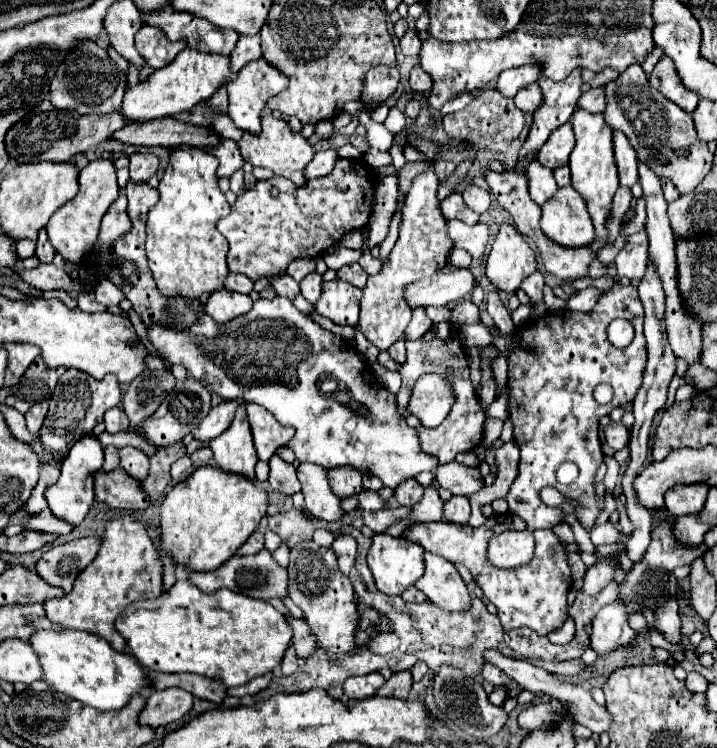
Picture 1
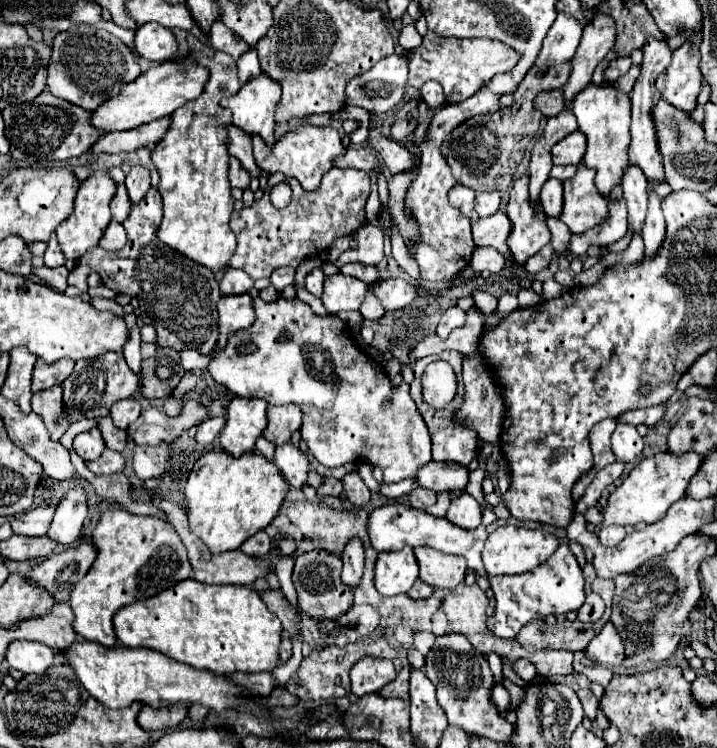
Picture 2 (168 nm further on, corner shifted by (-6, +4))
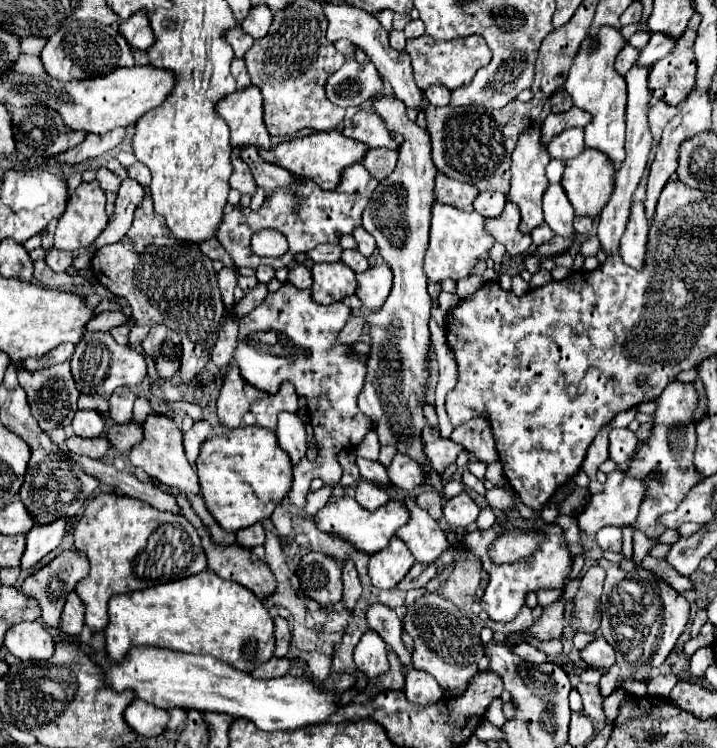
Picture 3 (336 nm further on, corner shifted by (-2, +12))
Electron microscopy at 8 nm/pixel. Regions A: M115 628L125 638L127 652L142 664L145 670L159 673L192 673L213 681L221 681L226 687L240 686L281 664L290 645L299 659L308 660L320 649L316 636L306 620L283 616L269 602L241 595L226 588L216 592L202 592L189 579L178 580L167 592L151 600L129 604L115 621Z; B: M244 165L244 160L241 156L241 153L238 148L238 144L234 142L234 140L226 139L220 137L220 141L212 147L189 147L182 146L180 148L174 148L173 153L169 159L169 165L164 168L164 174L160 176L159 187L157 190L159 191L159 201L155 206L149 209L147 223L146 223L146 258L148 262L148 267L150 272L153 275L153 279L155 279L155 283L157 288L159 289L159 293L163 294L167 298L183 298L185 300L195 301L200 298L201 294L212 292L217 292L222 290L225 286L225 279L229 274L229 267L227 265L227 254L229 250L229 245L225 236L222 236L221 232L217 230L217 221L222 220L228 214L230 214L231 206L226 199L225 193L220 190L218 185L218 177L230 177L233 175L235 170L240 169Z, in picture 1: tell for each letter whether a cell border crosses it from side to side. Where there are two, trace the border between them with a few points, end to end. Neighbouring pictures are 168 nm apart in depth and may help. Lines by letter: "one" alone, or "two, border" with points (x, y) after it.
A: two, border (286, 617), (286, 621), (293, 632), (292, 644)
B: two, border (203, 147), (218, 162), (215, 171), (217, 177)

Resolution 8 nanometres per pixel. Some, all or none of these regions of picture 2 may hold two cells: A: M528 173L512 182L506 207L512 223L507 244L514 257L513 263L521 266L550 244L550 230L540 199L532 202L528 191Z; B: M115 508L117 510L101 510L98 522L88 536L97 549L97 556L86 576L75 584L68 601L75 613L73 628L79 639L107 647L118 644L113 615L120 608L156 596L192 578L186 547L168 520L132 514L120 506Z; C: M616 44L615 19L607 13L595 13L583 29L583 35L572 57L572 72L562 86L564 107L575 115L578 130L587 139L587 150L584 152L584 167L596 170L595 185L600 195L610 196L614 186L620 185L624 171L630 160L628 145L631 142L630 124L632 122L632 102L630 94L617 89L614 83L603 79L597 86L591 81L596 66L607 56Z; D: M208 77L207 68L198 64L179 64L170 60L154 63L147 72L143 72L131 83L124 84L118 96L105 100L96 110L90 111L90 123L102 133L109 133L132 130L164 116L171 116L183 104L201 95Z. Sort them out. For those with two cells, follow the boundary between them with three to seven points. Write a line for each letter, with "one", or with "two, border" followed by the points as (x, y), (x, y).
A: one
B: one
C: two, border (591, 82), (572, 100), (570, 108)
D: one

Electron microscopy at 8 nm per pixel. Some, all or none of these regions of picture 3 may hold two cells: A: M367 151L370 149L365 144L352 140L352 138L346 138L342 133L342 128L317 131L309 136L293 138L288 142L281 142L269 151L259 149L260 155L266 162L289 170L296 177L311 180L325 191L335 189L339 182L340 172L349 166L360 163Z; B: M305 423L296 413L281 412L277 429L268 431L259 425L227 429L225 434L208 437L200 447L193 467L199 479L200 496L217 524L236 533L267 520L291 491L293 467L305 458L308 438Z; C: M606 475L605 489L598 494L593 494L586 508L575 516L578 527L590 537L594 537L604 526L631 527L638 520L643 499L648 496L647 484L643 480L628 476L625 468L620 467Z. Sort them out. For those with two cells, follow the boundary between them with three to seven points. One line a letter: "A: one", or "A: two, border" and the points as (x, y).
A: one
B: two, border (274, 431), (275, 441), (287, 455), (292, 467)
C: one

